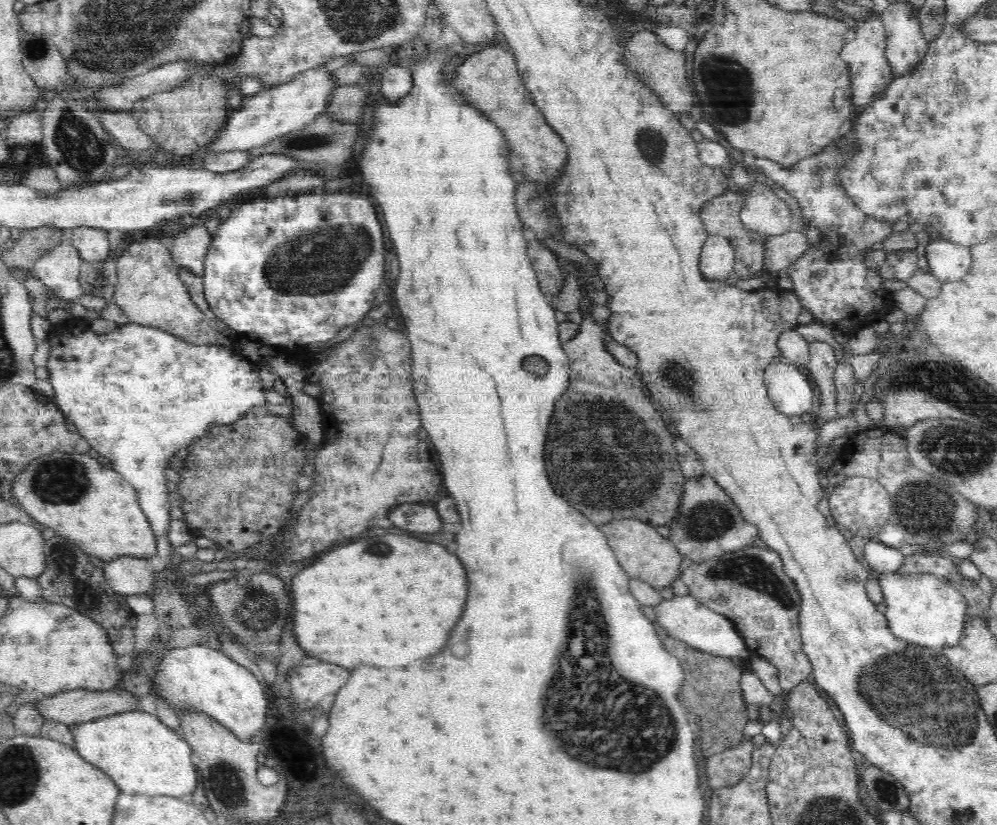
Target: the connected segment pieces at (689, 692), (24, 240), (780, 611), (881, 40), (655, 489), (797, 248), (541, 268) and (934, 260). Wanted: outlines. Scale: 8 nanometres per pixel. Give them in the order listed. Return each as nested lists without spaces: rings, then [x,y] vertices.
[[[655,624],[654,630],[662,641],[663,647],[682,665],[685,681],[677,699],[685,709],[690,726],[693,726],[693,732],[701,738],[703,756],[708,758],[716,753],[726,752],[727,749],[738,748],[742,728],[748,722],[742,716],[736,716],[746,712],[742,700],[740,668],[730,657],[714,656],[702,649],[695,649],[682,640],[668,636],[659,624]]]
[[[41,226],[25,229],[11,249],[2,249],[1,258],[6,266],[13,270],[19,268],[32,270],[34,264],[64,240],[64,229],[54,226]]]
[[[750,545],[710,558],[702,564],[694,562],[681,572],[679,578],[698,602],[735,624],[735,629],[752,653],[776,668],[783,693],[806,681],[813,673],[812,663],[802,650],[798,618],[801,597],[794,581],[784,572],[778,553]]]
[[[878,14],[868,15],[865,20],[858,23],[855,29],[856,39],[852,43],[846,43],[842,49],[842,58],[850,68],[852,76],[852,92],[854,92],[854,106],[856,110],[866,108],[870,100],[874,100],[885,86],[896,77],[885,55],[886,30],[882,19]]]
[[[586,311],[578,334],[563,343],[563,351],[569,360],[569,385],[556,402],[556,410],[550,417],[548,440],[544,448],[547,476],[555,493],[560,494],[580,514],[584,512],[584,516],[594,524],[610,520],[618,514],[620,518],[634,518],[654,527],[664,526],[678,516],[687,480],[676,459],[673,445],[675,433],[669,424],[664,424],[667,418],[660,416],[663,413],[656,412],[645,387],[640,388],[638,384],[638,392],[626,392],[626,388],[622,388],[626,380],[634,384],[638,376],[634,376],[630,368],[620,364],[608,352],[604,345],[607,337],[605,327],[596,323]]]
[[[798,228],[778,236],[766,235],[765,269],[777,274],[780,270],[792,266],[798,258],[805,256],[809,247],[808,239]]]
[[[530,236],[527,237],[527,250],[541,291],[547,296],[558,295],[564,286],[564,276],[558,267],[556,255],[542,241]]]
[[[931,240],[926,249],[928,271],[940,282],[960,280],[970,268],[970,250],[949,240]]]

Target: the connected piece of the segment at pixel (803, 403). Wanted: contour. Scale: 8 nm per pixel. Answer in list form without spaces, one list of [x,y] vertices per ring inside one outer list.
[[[787,361],[772,363],[764,370],[767,393],[775,408],[786,416],[802,416],[810,412],[814,390],[802,368]]]

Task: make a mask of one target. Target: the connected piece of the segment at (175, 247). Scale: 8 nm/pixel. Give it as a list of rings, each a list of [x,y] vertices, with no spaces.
[[[191,226],[174,239],[169,254],[179,268],[183,266],[202,276],[207,248],[212,237],[213,234],[206,227]]]

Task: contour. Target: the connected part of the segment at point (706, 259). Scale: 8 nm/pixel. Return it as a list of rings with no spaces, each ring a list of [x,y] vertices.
[[[708,235],[701,248],[699,269],[706,279],[731,284],[736,279],[735,252],[731,241],[723,236]]]

